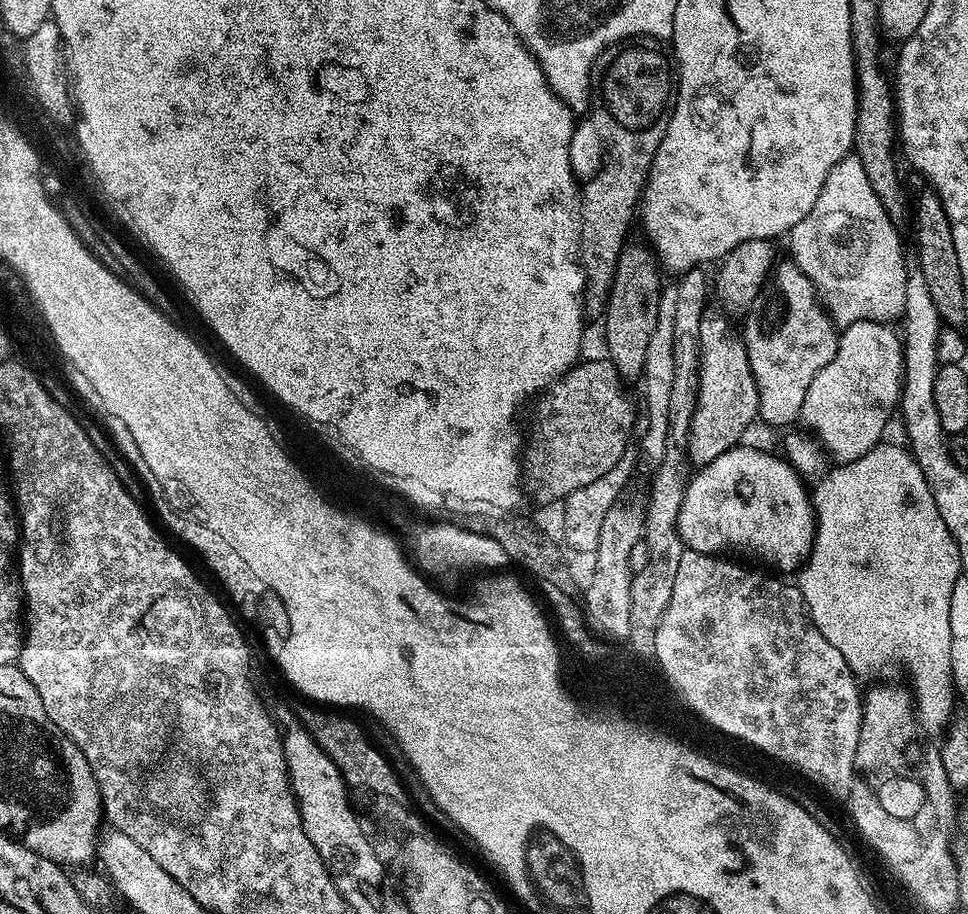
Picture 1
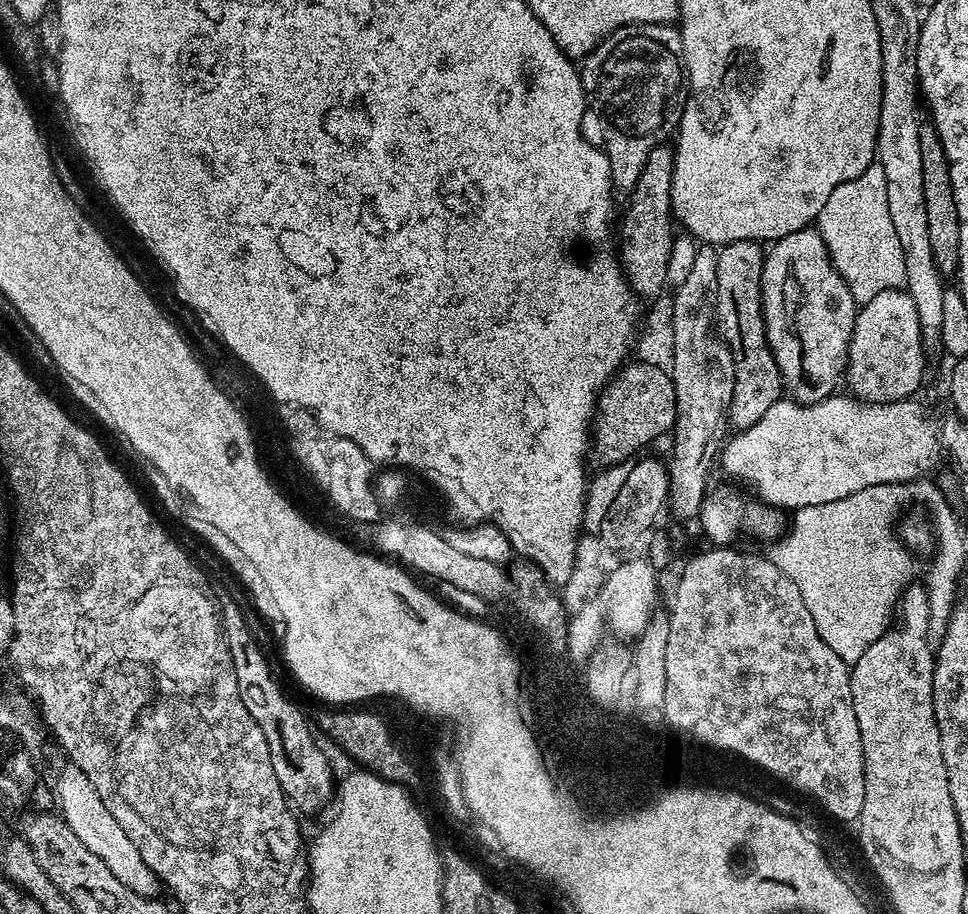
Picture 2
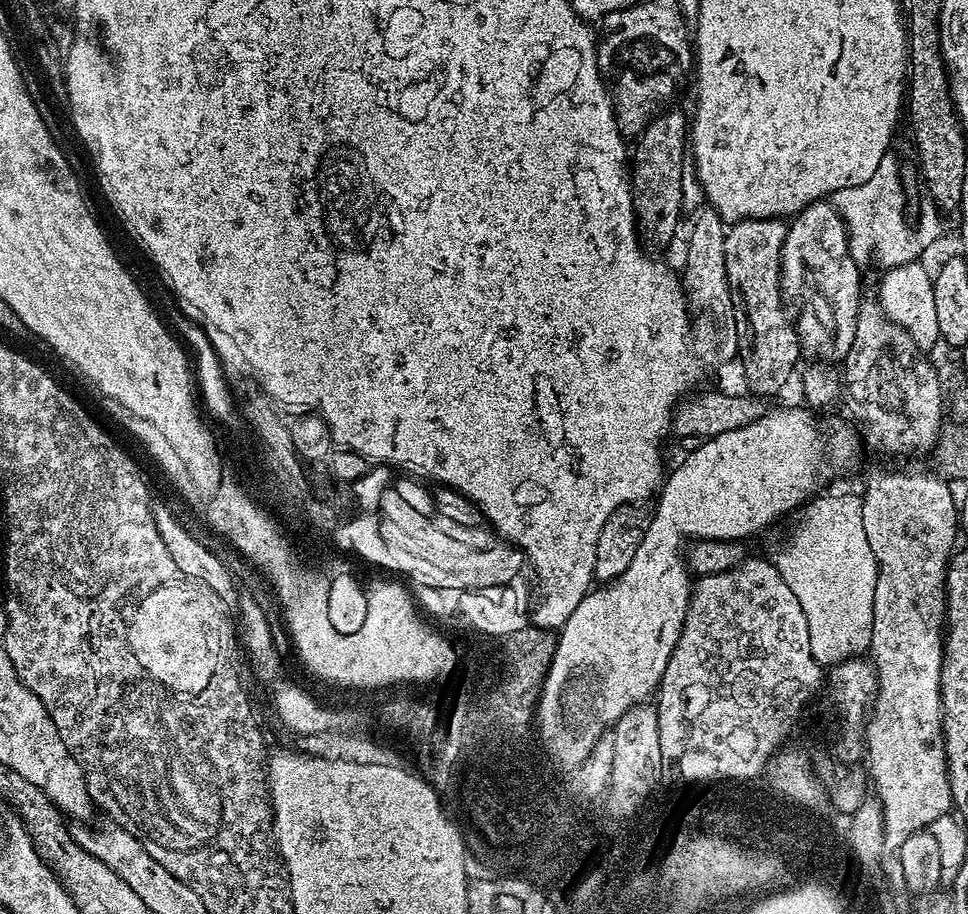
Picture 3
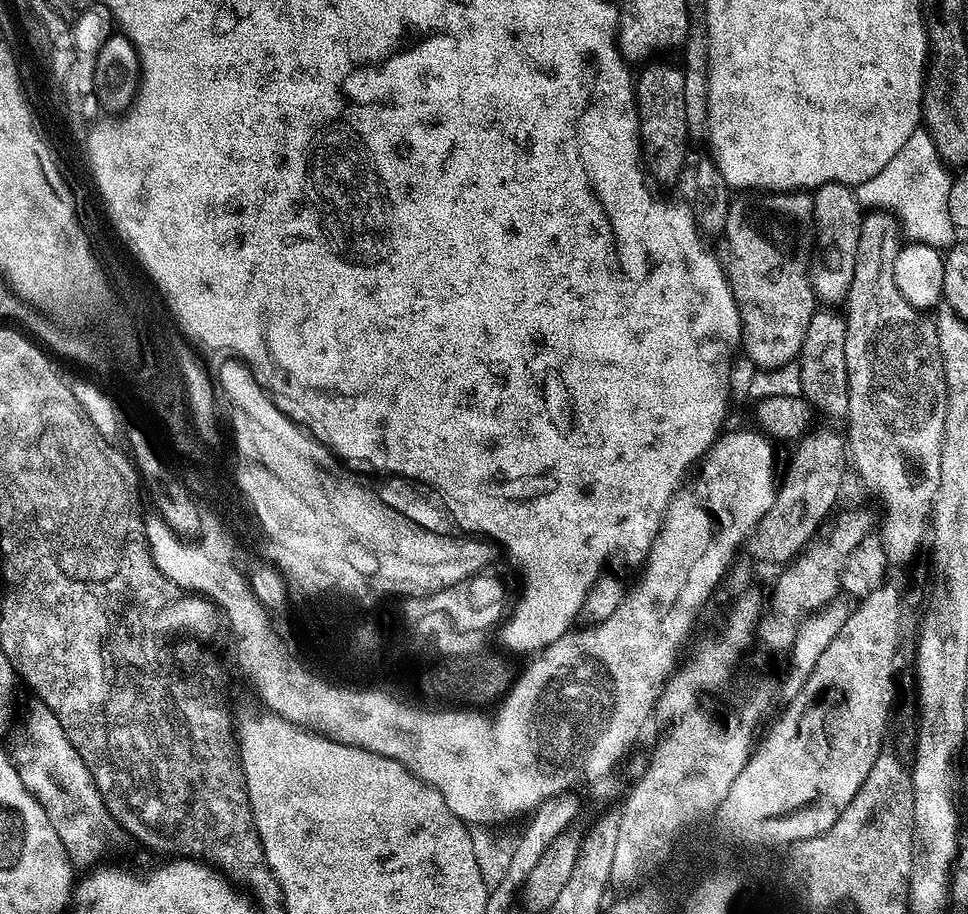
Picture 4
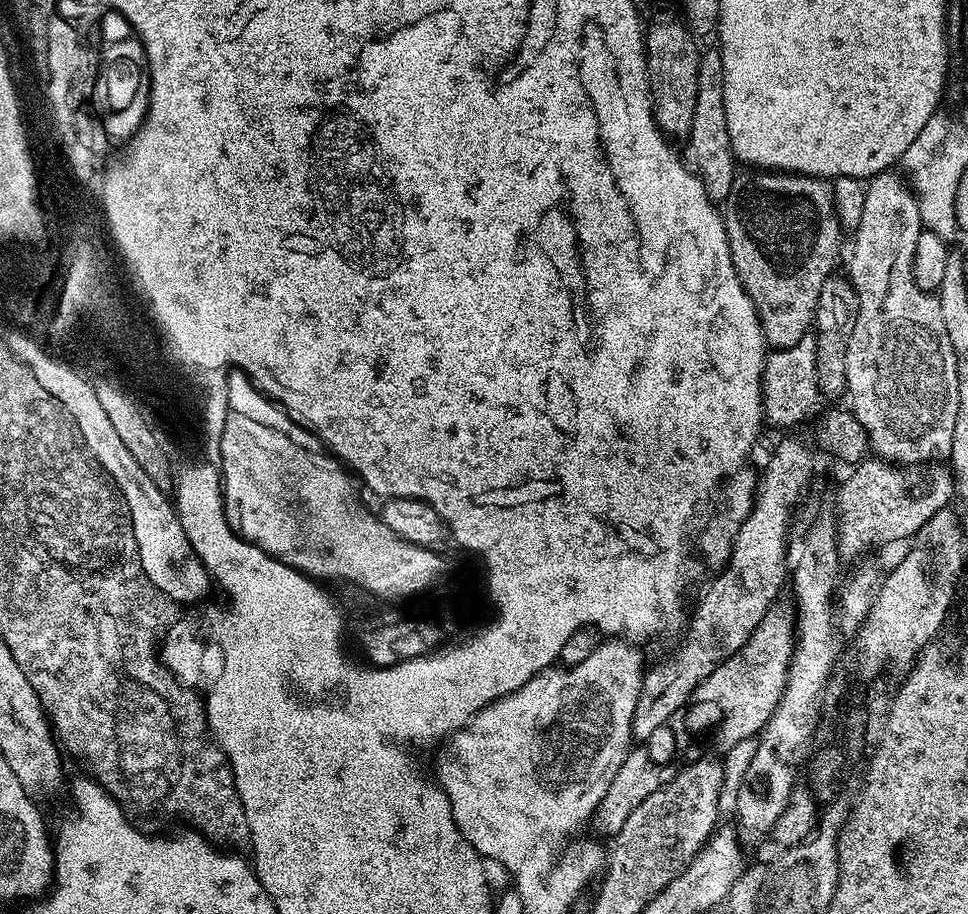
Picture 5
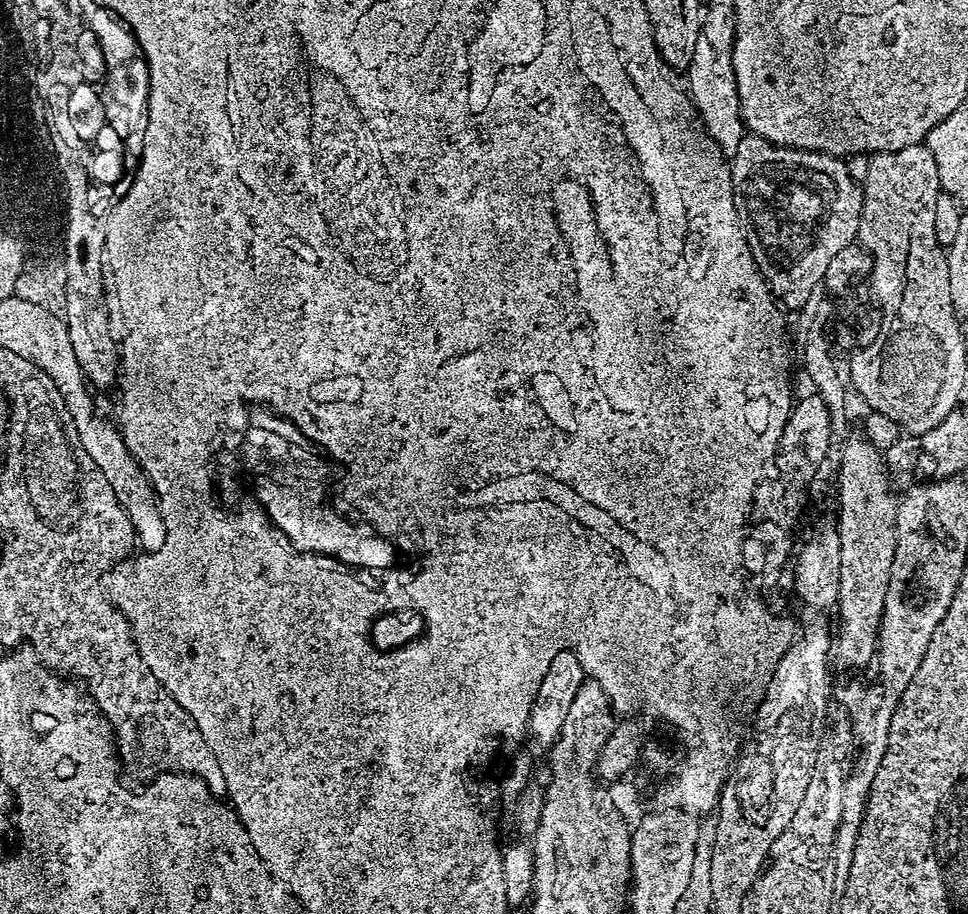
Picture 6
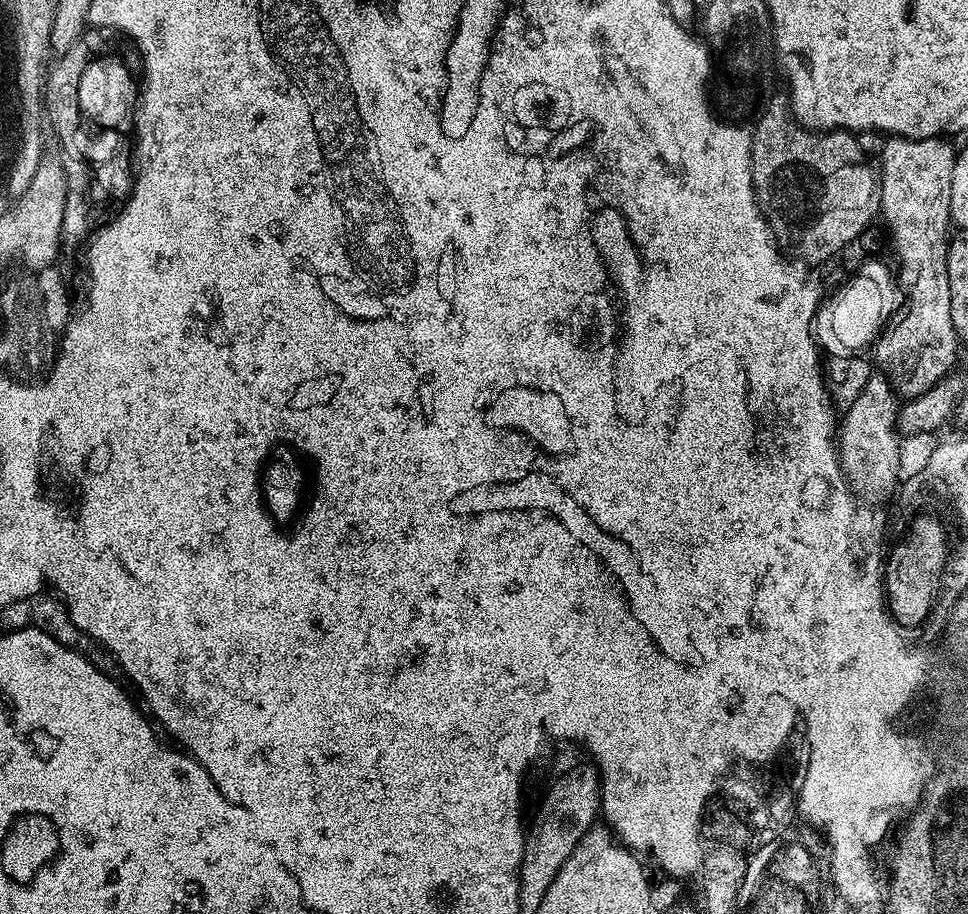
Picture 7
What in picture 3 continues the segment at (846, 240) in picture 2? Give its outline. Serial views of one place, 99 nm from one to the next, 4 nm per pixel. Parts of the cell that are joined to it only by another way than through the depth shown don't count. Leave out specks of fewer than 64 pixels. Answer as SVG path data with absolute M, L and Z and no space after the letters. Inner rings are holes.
M884 156L882 162L878 162L878 170L874 170L874 175L862 182L862 186L838 190L830 197L830 202L848 228L850 254L861 266L867 266L872 256L876 256L884 270L919 261L920 255L944 232L941 213L932 206L921 210L916 228L908 225L904 217L904 184L900 181L900 168L894 156Z

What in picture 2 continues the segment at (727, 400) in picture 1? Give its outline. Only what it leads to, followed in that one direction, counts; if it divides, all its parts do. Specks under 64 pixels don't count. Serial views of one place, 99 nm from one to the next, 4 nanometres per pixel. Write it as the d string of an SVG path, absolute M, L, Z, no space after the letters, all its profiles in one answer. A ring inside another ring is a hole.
M739 240L723 245L716 253L716 303L714 305L714 324L718 329L718 335L732 350L734 361L734 390L732 402L728 406L728 420L733 429L743 430L754 426L770 406L774 406L776 400L781 399L782 385L780 383L780 371L776 365L774 354L768 345L768 339L764 333L764 311L760 301L760 279L762 278L762 266L764 265L765 249L754 240Z

